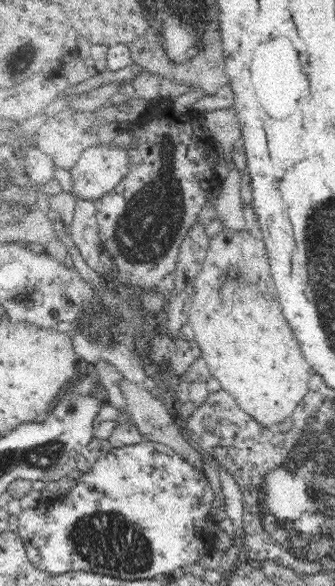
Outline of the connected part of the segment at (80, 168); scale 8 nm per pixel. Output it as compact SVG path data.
M95 146L85 150L71 172L75 196L92 201L100 199L123 180L130 164L127 148Z

